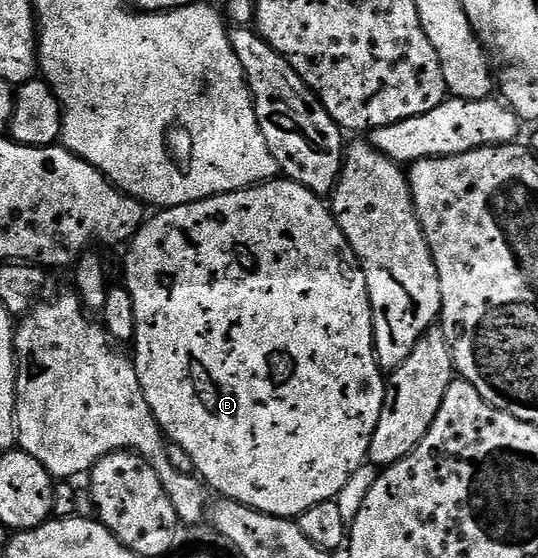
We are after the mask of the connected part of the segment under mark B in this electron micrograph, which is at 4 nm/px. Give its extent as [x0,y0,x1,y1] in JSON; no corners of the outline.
[124,179,386,519]

